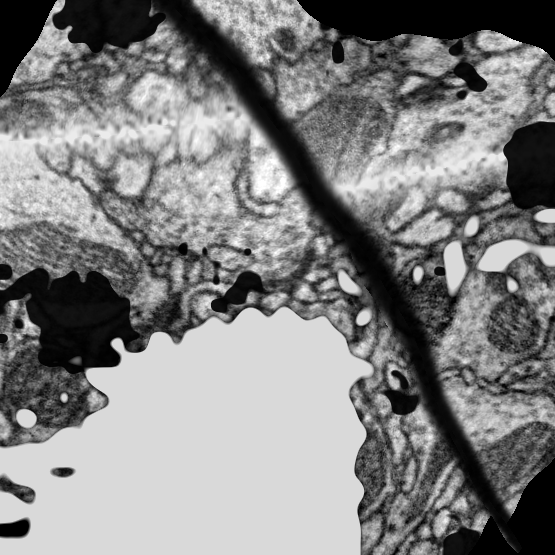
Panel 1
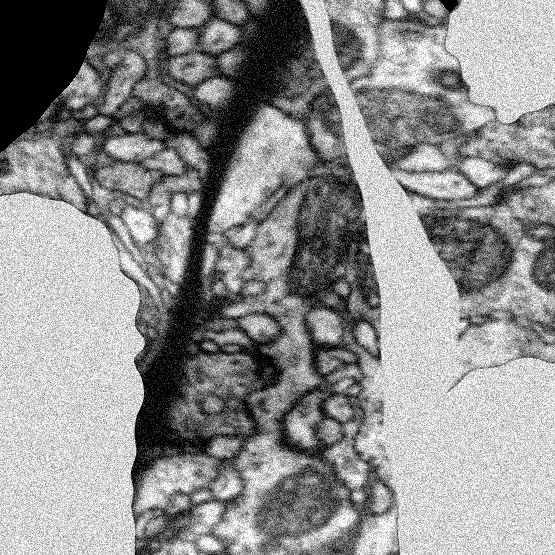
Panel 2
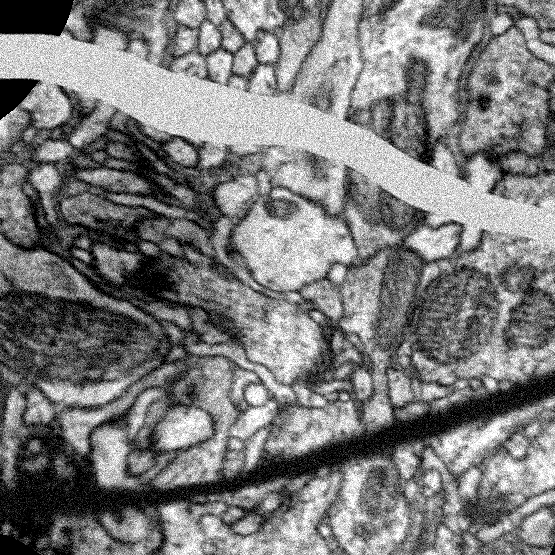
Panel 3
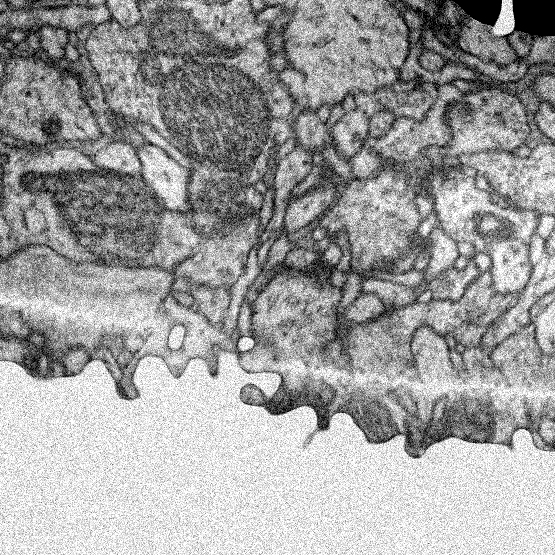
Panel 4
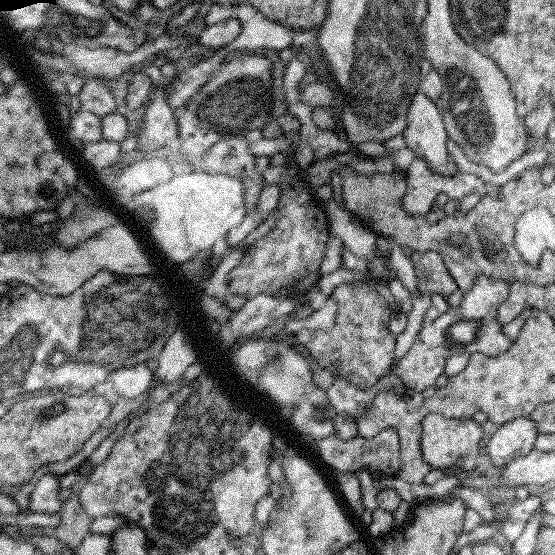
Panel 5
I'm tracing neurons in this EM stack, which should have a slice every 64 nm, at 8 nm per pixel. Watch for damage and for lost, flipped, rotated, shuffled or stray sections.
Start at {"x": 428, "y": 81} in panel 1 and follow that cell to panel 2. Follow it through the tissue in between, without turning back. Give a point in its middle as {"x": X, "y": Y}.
{"x": 395, "y": 11}

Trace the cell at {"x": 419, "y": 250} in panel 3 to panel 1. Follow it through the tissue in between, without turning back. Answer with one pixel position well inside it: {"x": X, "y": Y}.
{"x": 427, "y": 229}

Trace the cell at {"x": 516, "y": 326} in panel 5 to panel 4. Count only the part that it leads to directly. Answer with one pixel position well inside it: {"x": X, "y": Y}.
{"x": 547, "y": 225}

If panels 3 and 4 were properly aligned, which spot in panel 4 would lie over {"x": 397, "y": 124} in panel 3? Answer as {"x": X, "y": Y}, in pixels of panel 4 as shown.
{"x": 90, "y": 203}

